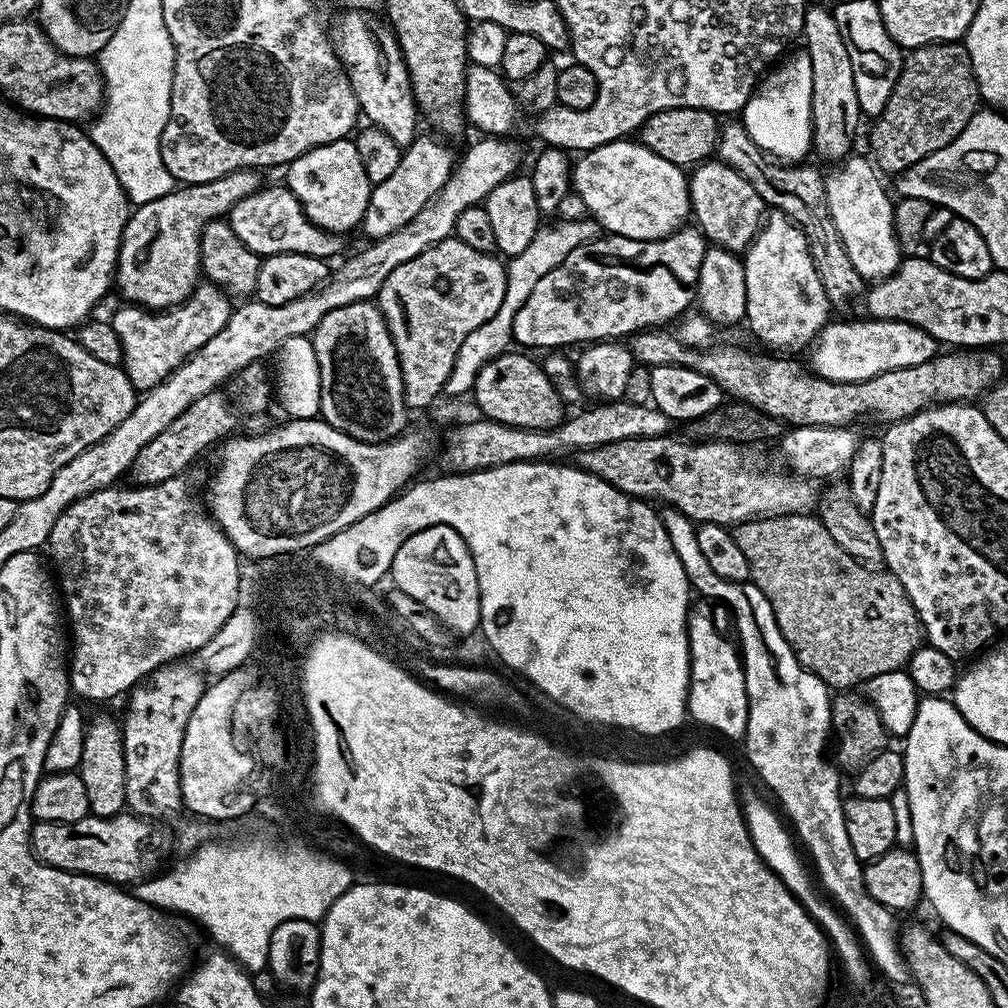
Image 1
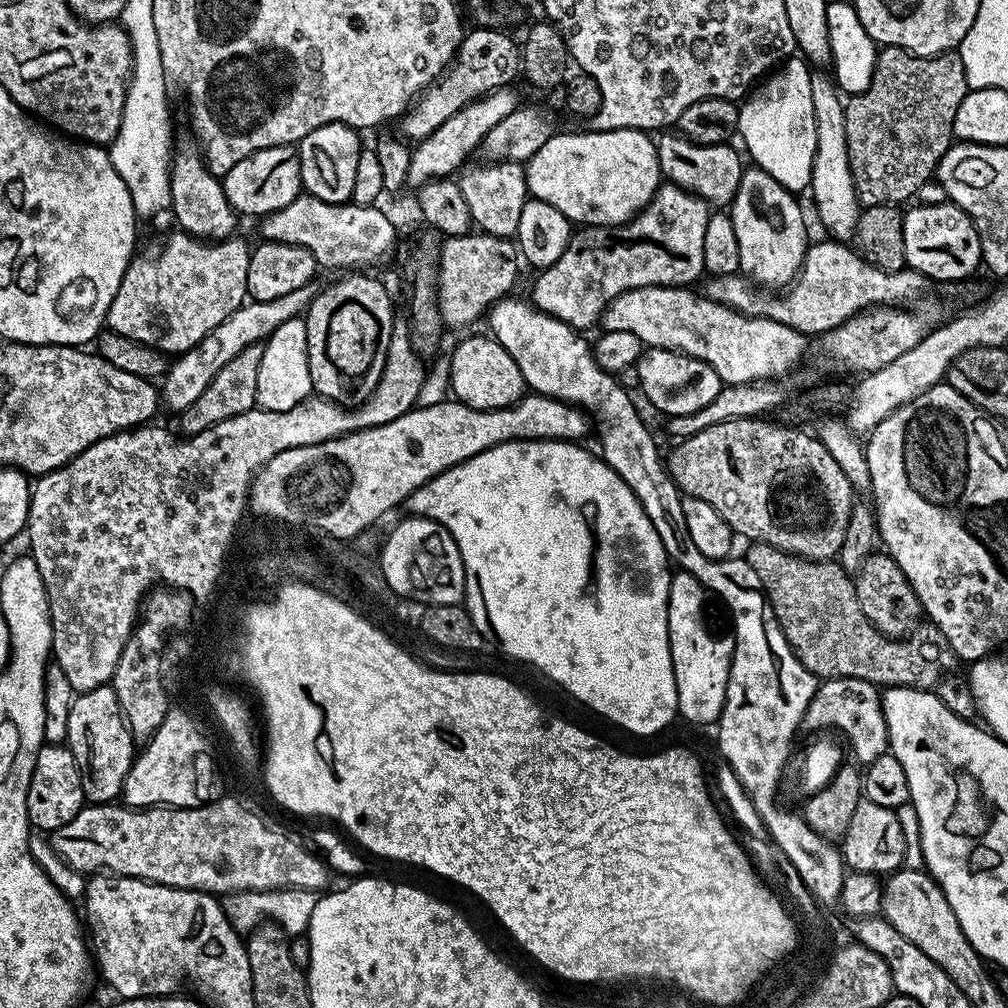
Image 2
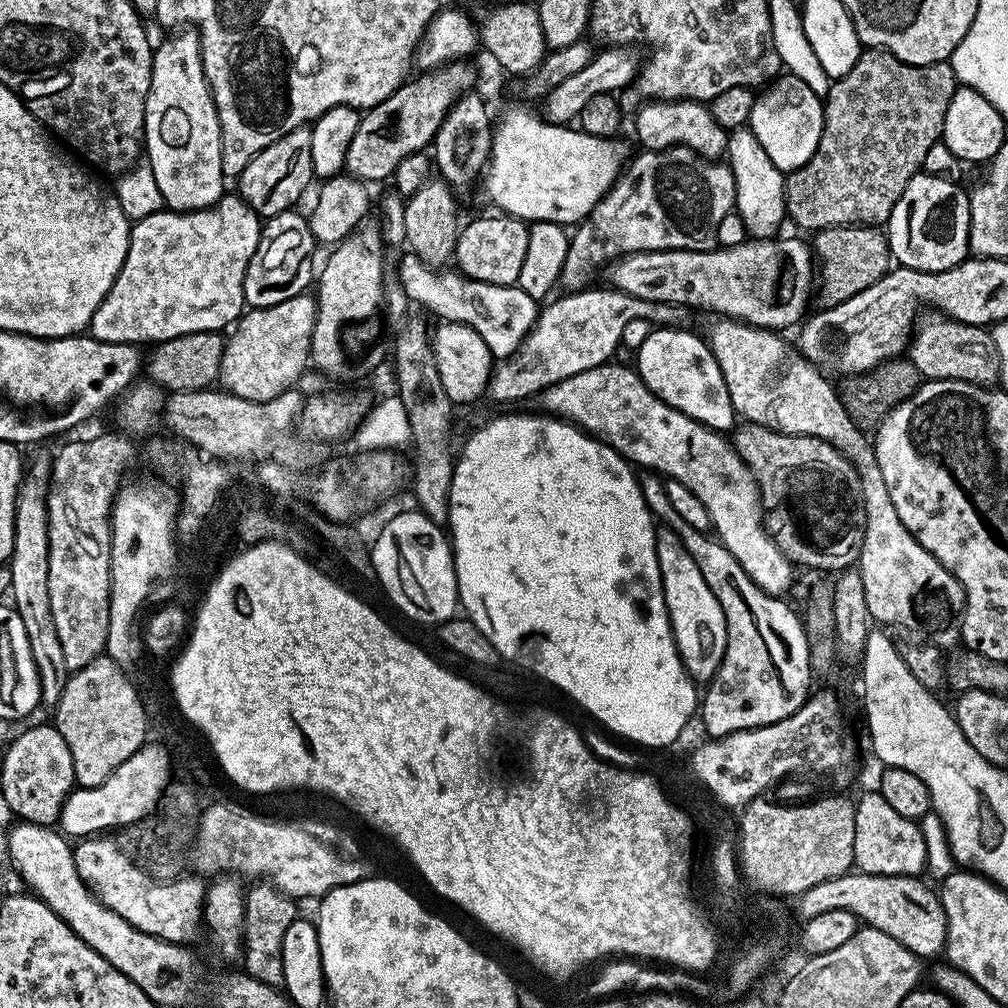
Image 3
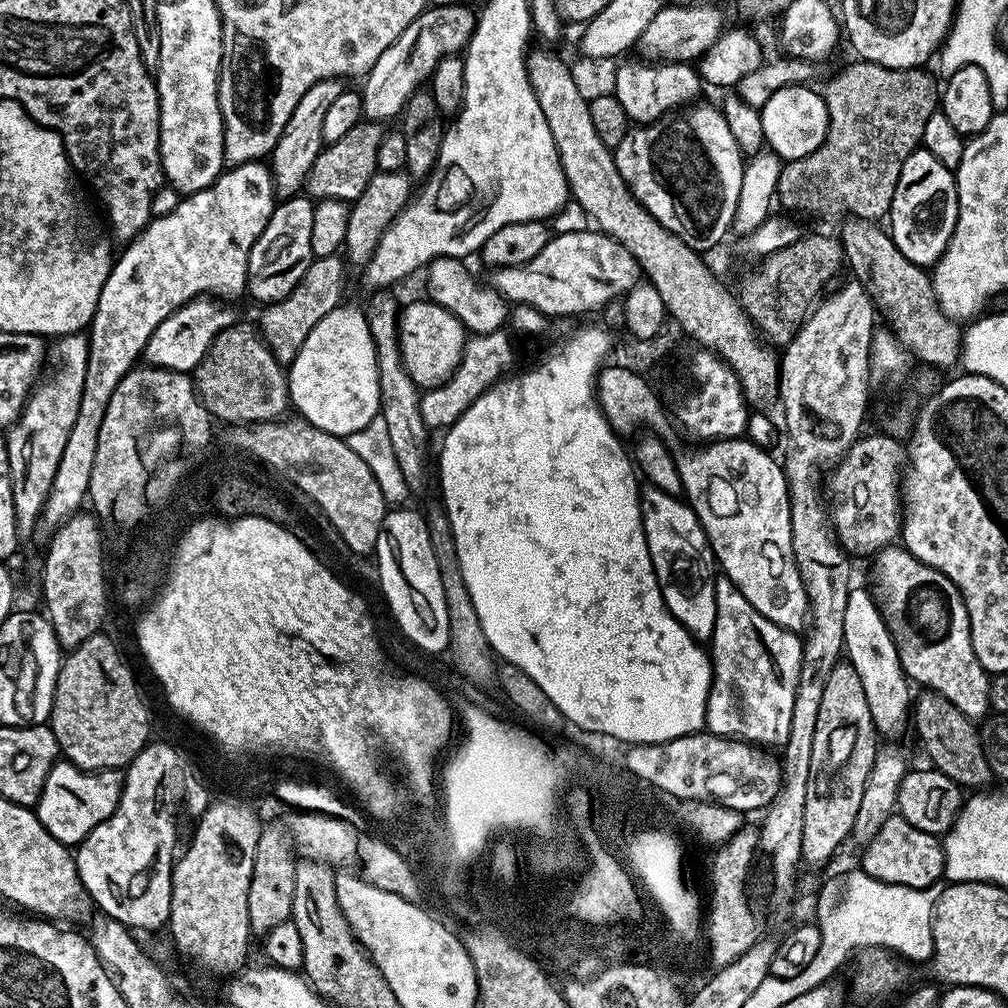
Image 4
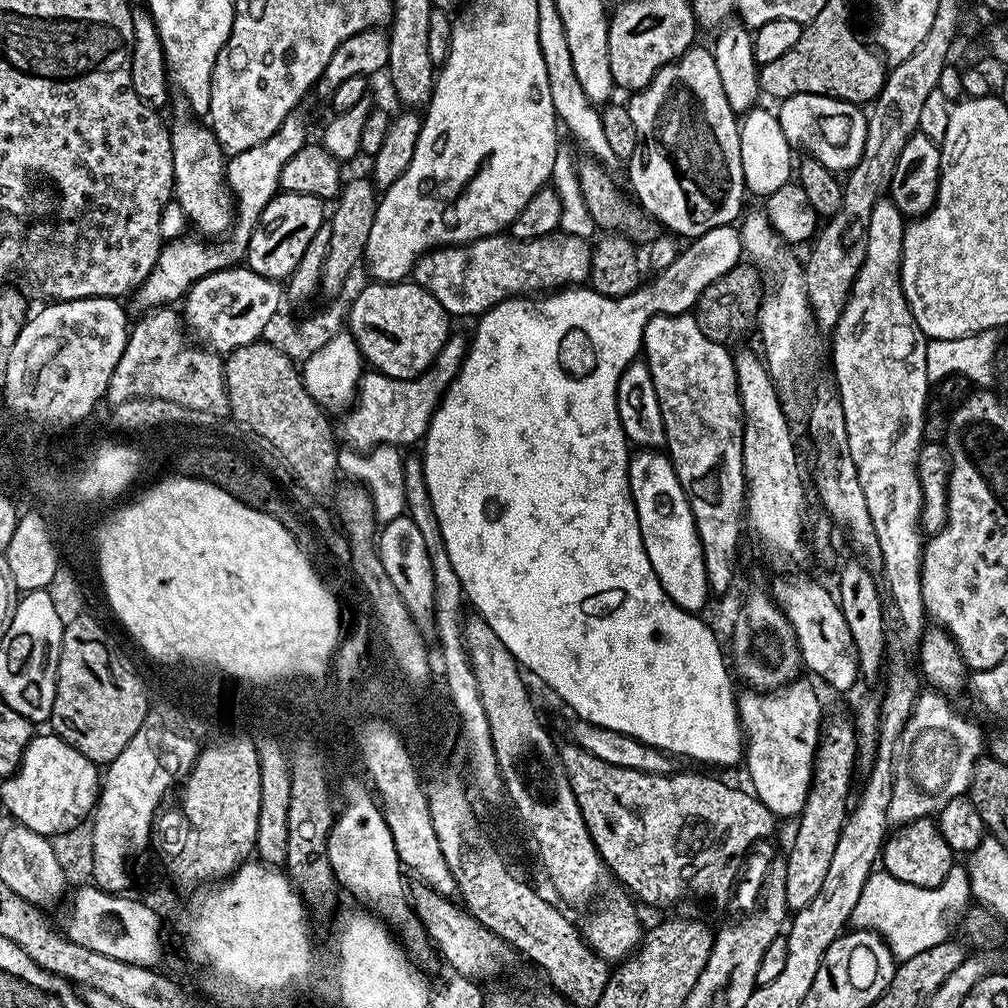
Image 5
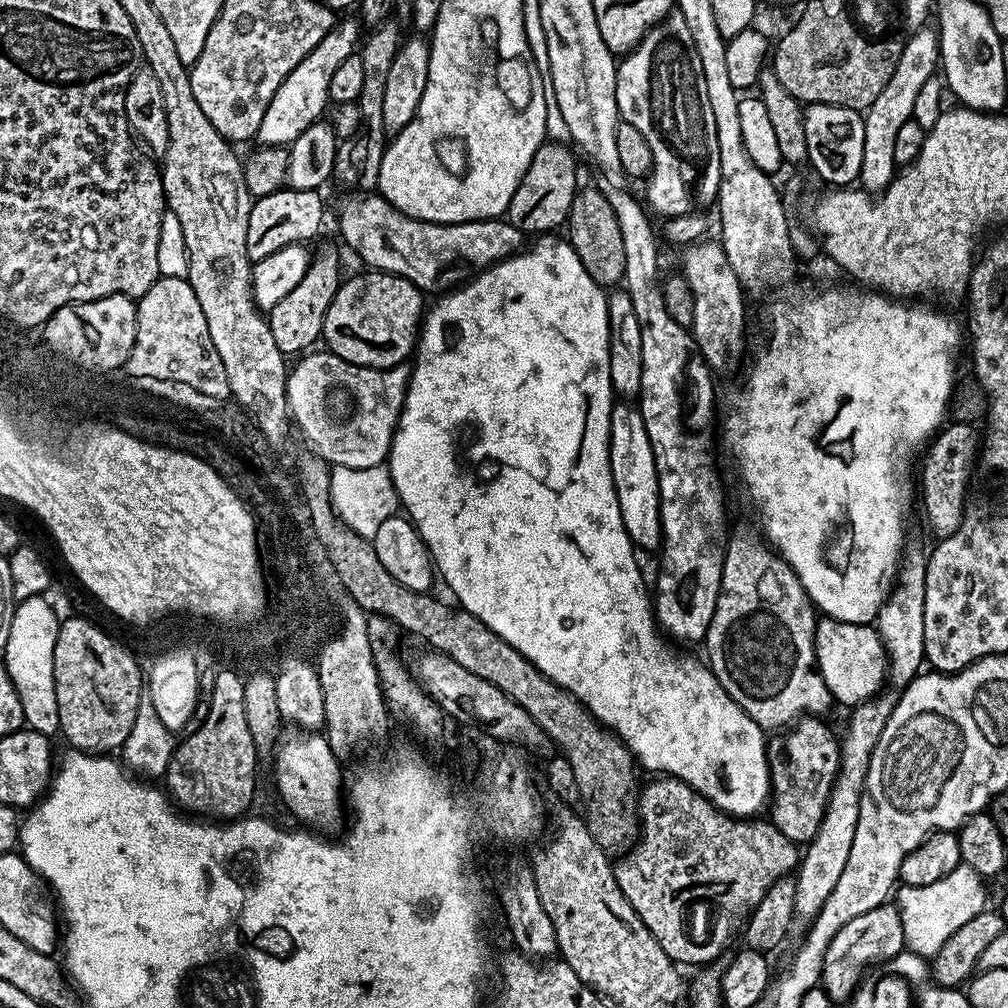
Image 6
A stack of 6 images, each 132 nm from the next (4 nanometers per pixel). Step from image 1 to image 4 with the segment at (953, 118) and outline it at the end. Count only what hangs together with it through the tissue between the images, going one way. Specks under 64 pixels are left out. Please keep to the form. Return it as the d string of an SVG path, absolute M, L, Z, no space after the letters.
M853 59L853 64L848 64L825 88L822 88L824 97L824 105L828 111L828 129L826 130L826 138L818 146L818 150L814 150L810 154L804 155L800 159L787 161L780 169L778 186L776 187L777 203L782 207L794 212L809 212L812 216L824 216L827 212L848 212L849 217L857 220L874 220L883 221L888 213L892 210L894 202L894 190L898 186L898 178L902 174L902 162L906 162L906 158L910 158L910 154L921 147L924 131L926 130L926 118L930 118L930 114L938 111L938 84L932 81L932 76L923 67L919 68L887 68L881 64L875 64L869 60Z

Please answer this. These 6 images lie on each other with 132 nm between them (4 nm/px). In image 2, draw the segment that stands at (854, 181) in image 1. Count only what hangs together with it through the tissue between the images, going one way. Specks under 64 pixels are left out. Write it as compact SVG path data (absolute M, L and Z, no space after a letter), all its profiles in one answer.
M820 74L813 75L810 94L814 98L814 122L816 123L816 153L812 167L810 193L816 203L816 212L824 228L833 240L848 242L855 237L856 224L860 221L862 205L856 198L856 183L852 177L850 154L846 146L845 101L835 83Z

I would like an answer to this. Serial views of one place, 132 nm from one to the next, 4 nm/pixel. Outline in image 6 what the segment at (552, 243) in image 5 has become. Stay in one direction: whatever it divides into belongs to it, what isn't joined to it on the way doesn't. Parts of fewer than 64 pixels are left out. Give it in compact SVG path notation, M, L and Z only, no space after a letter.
M379 194L348 195L352 196L346 197L340 204L341 238L368 263L365 265L369 269L389 272L395 276L406 278L410 282L414 282L414 286L425 294L431 294L431 292L443 294L449 291L461 278L467 277L473 270L489 268L491 264L497 264L499 260L514 256L526 244L525 233L520 232L506 218L439 224L429 220L415 220L413 216L407 216L405 212L395 208L389 200L385 200Z

